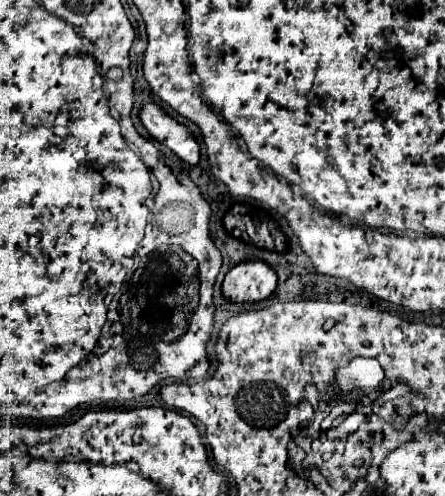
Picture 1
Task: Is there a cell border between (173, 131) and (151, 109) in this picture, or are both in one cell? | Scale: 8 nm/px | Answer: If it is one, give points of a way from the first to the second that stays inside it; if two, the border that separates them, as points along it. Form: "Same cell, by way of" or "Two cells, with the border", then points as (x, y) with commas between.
Same cell, by way of (162, 123)

